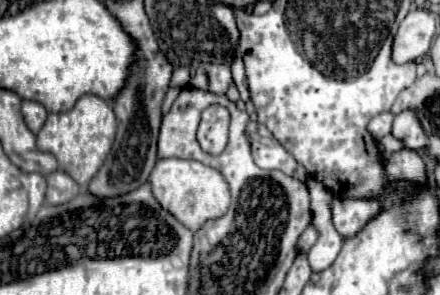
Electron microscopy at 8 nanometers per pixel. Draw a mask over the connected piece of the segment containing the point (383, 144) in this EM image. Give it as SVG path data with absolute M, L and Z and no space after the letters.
M389 134L389 136L385 136L385 138L381 138L377 144L379 144L379 150L381 150L383 160L385 160L385 158L389 158L393 152L397 152L397 150L401 150L401 148L403 148L401 140L393 138L391 134Z

